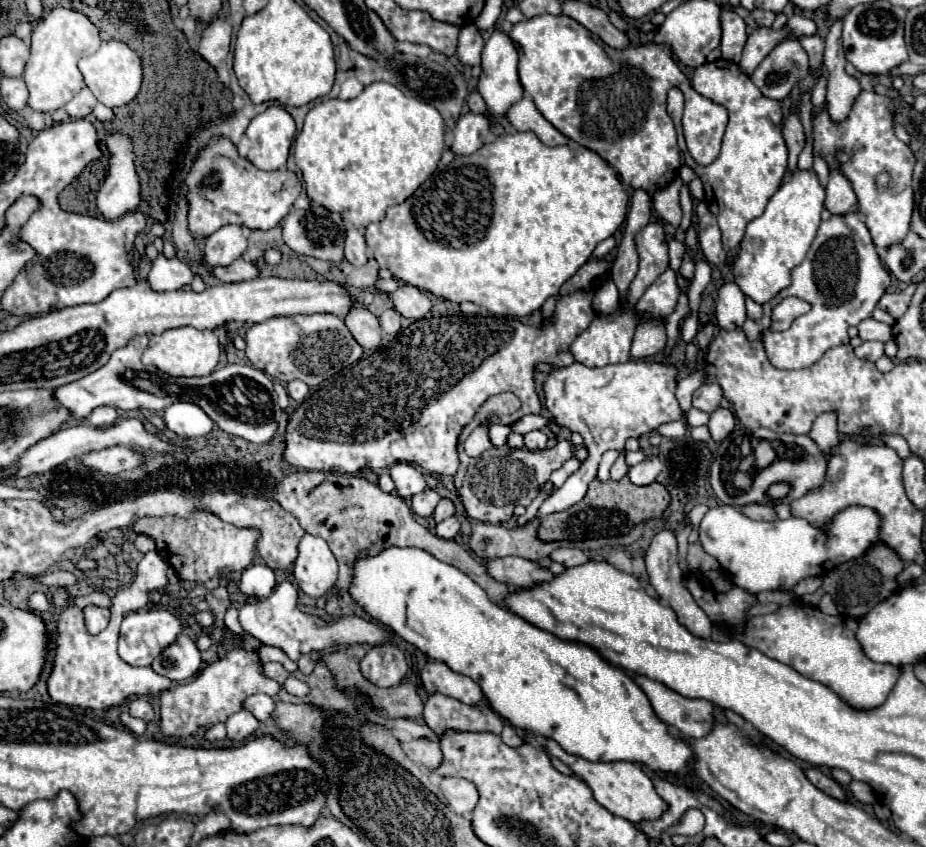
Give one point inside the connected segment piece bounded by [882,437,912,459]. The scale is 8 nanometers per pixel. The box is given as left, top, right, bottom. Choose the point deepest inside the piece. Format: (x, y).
(898, 444)

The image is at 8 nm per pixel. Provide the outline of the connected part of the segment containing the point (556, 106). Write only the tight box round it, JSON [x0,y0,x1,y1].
[508,13,694,195]

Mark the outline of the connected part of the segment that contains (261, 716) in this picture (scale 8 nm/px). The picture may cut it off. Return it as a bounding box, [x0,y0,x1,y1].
[242,693,274,721]

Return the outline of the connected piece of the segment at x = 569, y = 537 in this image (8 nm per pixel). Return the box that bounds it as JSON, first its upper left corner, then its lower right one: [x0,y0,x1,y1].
[536,477,670,541]

